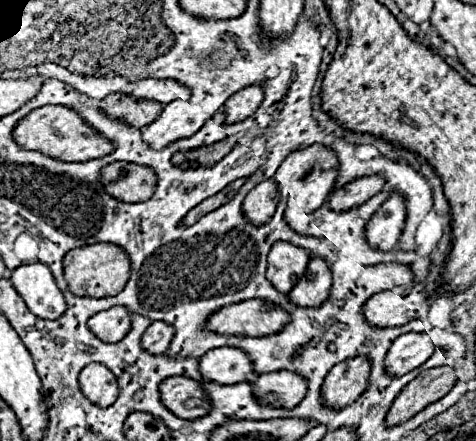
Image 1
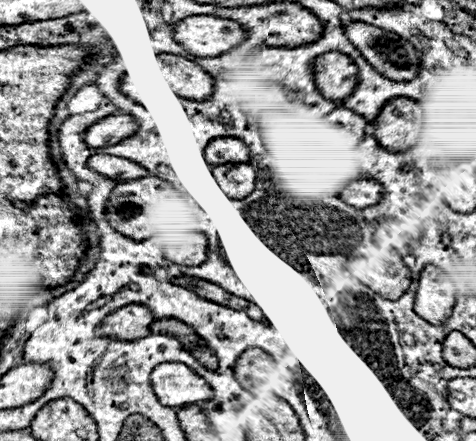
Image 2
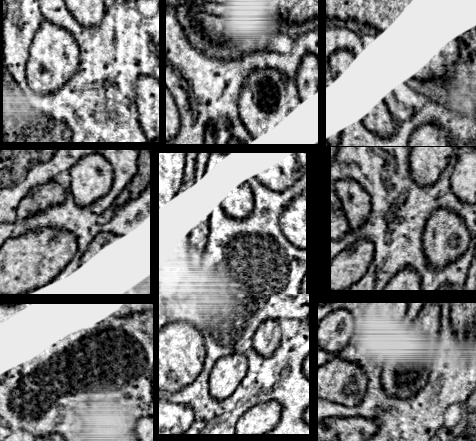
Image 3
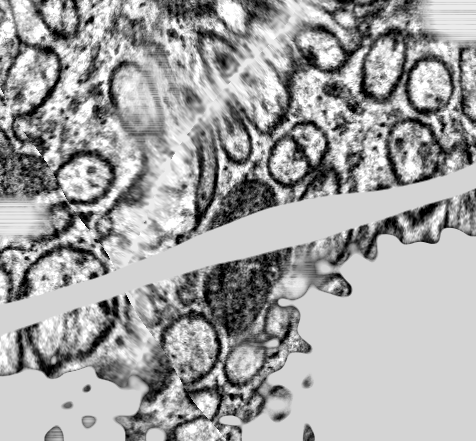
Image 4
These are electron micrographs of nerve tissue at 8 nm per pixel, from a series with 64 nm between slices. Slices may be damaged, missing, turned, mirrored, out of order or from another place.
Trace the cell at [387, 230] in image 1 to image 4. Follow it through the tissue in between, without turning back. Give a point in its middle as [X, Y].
[320, 46]

